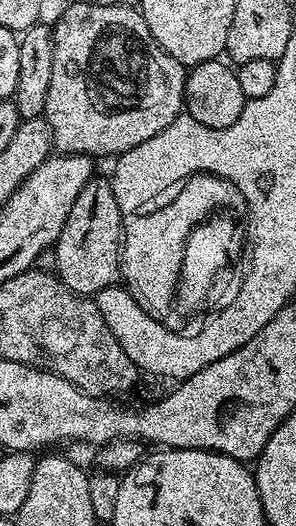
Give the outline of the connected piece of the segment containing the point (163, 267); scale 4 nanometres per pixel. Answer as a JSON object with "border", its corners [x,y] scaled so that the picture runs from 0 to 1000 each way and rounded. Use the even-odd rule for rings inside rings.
{"border":[[[588,344],[547,367],[514,371],[493,390],[480,390],[416,418],[412,424],[412,468],[405,471],[405,513],[412,517],[412,538],[429,553],[466,572],[466,580],[493,593],[510,606],[544,614],[547,584],[568,580],[595,527],[601,527],[601,508],[615,496],[628,496],[628,473],[642,470],[642,454],[662,443],[662,428],[689,428],[676,413],[662,413],[655,382],[662,371],[635,371],[635,346]]]}

